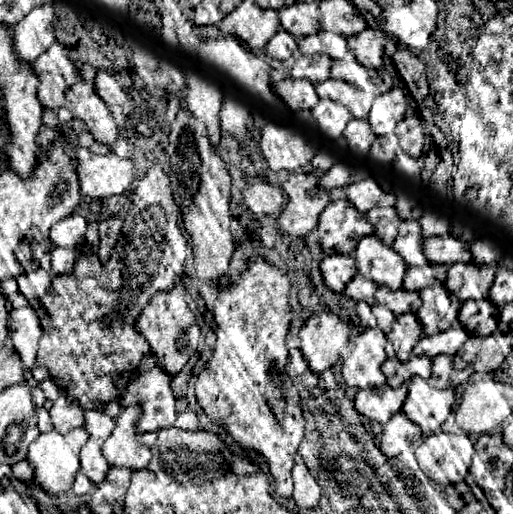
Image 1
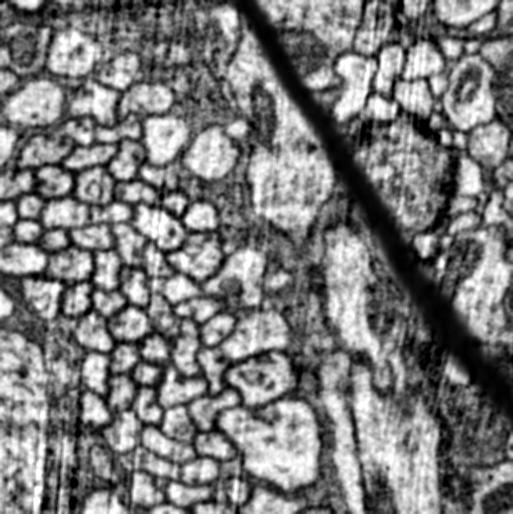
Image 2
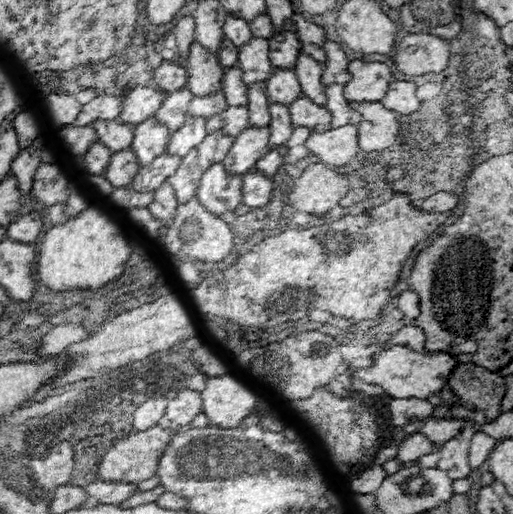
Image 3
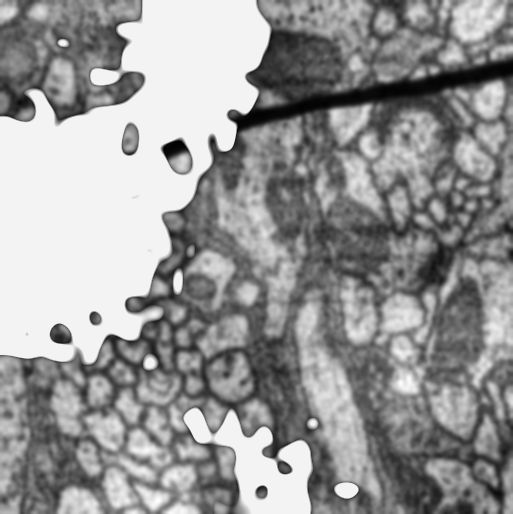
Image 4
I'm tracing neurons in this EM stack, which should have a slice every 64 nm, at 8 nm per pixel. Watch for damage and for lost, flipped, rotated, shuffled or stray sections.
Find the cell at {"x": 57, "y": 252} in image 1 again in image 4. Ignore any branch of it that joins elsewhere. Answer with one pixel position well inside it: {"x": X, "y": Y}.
{"x": 438, "y": 209}

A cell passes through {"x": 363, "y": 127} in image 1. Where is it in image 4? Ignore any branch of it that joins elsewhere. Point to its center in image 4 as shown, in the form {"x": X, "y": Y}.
{"x": 125, "y": 402}

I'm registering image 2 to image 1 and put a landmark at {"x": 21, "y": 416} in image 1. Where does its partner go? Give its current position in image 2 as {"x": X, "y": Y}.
{"x": 465, "y": 94}

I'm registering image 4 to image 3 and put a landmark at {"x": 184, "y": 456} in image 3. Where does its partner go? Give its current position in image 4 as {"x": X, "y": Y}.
{"x": 456, "y": 352}

